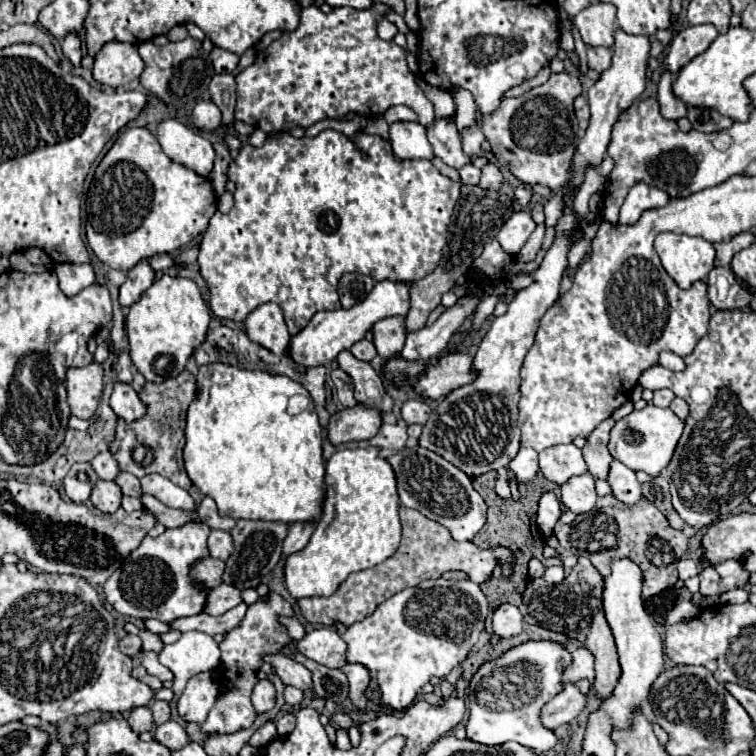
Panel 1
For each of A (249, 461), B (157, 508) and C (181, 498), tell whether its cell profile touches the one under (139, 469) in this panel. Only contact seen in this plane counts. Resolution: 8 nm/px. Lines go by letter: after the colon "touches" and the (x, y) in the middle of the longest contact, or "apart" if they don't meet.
A: touches (184, 435)
B: apart
C: touches (169, 480)

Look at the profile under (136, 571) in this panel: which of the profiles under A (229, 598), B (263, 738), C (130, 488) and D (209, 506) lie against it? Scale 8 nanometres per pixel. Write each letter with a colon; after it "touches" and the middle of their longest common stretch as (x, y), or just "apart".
A: touches (205, 602)
B: apart
C: apart
D: touches (206, 524)

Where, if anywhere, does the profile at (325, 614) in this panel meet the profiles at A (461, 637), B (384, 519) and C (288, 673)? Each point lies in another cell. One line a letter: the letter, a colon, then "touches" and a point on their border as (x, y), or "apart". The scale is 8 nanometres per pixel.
A: touches (391, 597)
B: touches (364, 568)
C: apart

